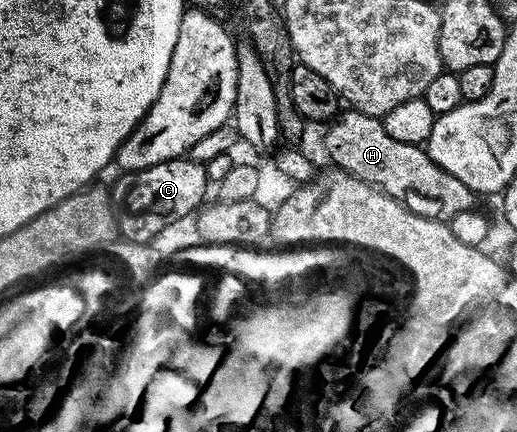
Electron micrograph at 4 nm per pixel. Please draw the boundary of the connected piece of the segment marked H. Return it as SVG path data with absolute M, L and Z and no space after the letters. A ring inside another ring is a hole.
M351 108L340 116L328 126L331 127L324 136L324 148L337 169L383 190L416 215L439 222L451 221L454 216L475 207L476 195L473 191L462 180L434 164L423 147L394 140L379 118L366 116Z

